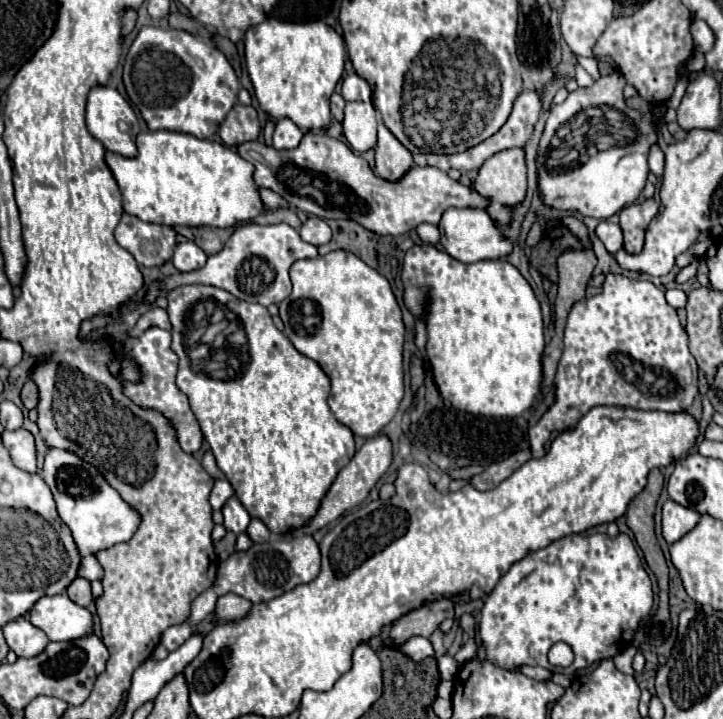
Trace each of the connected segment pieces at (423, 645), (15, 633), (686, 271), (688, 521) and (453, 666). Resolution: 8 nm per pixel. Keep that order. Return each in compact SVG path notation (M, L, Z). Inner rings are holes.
M411 637L411 639L405 641L405 645L411 645L411 659L415 663L433 655L433 647L431 647L427 637Z
M19 619L13 623L7 623L3 627L7 645L19 655L19 657L35 657L41 651L45 651L45 647L49 645L49 637L33 627L33 623L29 623L27 619Z
M693 257L693 261L691 261L687 267L683 267L683 269L679 271L679 275L677 275L677 283L685 283L687 279L691 279L691 277L697 273L699 261L701 261L701 257Z
M665 501L663 505L663 537L671 545L689 533L701 519L699 511L683 507L675 501Z
M443 655L437 659L437 665L439 665L439 673L441 673L441 679L449 679L453 681L457 671L459 671L459 663L451 657L451 655Z

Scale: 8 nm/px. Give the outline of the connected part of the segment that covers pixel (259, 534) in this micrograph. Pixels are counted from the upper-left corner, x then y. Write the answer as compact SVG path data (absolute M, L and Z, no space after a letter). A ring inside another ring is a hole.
M251 519L251 523L249 523L249 527L247 527L245 533L249 535L249 539L251 539L253 543L263 543L263 541L267 541L267 539L271 537L269 529L267 529L259 519Z

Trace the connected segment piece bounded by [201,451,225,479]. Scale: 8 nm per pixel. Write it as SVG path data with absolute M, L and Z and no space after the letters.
M207 451L205 455L203 455L203 469L213 477L213 479L223 479L225 475L221 473L221 469L217 467L217 463L215 463L215 457L213 457L213 453L211 451Z

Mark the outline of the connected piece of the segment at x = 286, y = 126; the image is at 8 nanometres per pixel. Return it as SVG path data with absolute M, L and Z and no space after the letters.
M279 119L275 123L275 133L273 133L273 147L277 151L281 149L295 149L301 141L303 133L301 129L291 121L291 119Z

